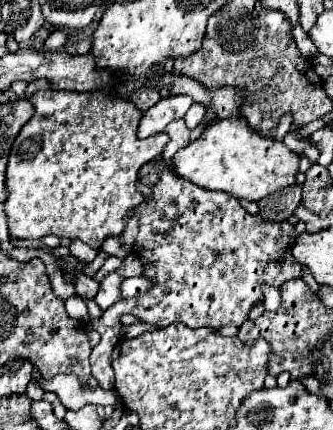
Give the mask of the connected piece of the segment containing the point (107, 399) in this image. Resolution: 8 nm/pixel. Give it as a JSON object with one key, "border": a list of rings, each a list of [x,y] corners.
{"border":[[[35,370],[33,376],[37,378],[37,382],[41,384],[43,390],[55,392],[61,402],[65,404],[65,408],[69,410],[77,410],[85,404],[101,404],[101,406],[117,406],[119,398],[115,390],[103,390],[103,388],[95,388],[91,390],[89,386],[81,386],[81,382],[77,380],[77,376],[67,376],[67,374],[59,374],[51,380],[41,380],[39,372]]]}

